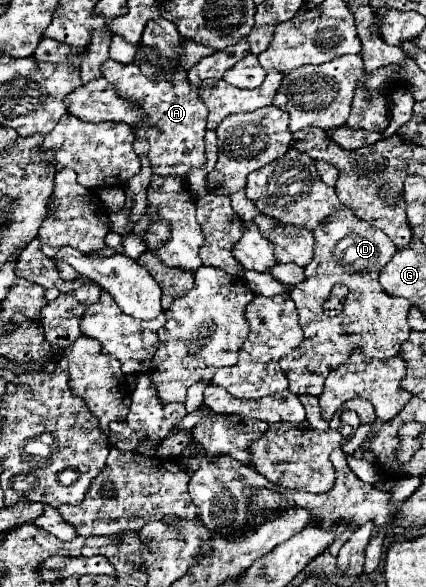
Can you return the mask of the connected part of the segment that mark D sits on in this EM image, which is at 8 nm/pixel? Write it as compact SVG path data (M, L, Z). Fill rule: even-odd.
M342 206L340 212L332 214L314 230L314 238L314 260L304 268L306 280L290 290L290 298L298 306L304 340L280 360L280 368L290 380L290 392L320 396L330 370L346 362L354 346L360 346L370 358L392 358L400 352L400 346L410 334L410 302L406 302L406 298L390 298L382 292L378 274L396 254L396 246L382 230L362 222L354 210ZM336 282L344 282L350 292L344 312L330 318L322 312L322 302L328 298Z

